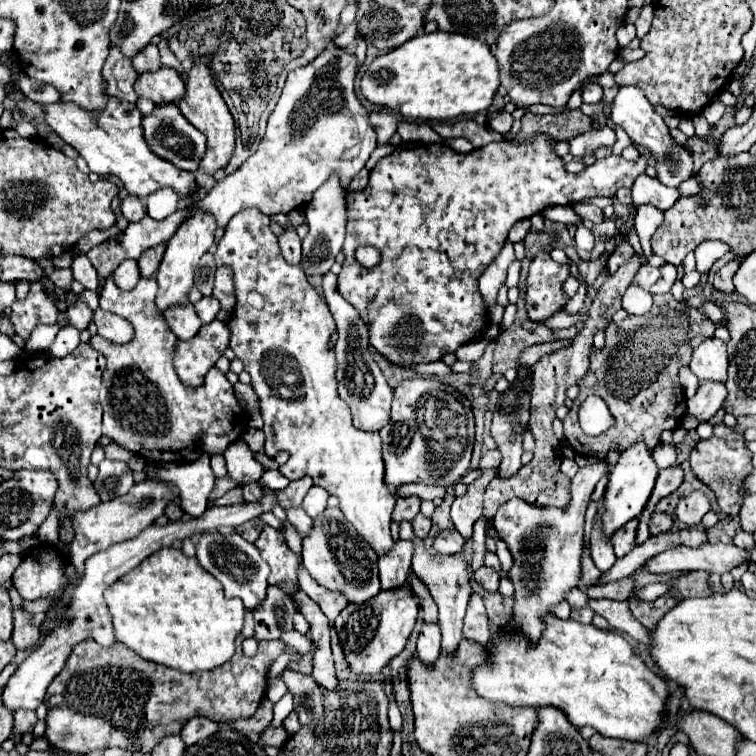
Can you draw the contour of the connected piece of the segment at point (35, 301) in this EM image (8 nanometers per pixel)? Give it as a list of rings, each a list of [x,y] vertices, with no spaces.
[[[34,280],[28,284],[30,284],[28,296],[24,300],[14,300],[12,314],[10,314],[16,334],[22,336],[24,342],[30,338],[34,326],[46,324],[48,320],[50,320],[50,324],[56,324],[58,314],[60,314],[56,302],[46,294],[46,290],[40,282]]]

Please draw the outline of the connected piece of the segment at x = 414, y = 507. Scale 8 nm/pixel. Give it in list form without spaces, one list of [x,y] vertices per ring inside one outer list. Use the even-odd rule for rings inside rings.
[[[408,496],[408,498],[396,498],[396,506],[392,512],[392,520],[394,522],[402,522],[402,520],[412,520],[420,510],[420,498],[416,496]]]

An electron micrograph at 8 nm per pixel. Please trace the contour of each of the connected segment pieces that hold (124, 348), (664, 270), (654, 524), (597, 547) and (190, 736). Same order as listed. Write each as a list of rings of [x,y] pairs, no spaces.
[[[108,276],[100,292],[100,308],[126,318],[134,326],[134,338],[128,344],[116,344],[99,335],[95,335],[90,340],[92,348],[106,358],[106,370],[102,374],[102,390],[100,390],[100,404],[104,408],[102,434],[152,464],[192,462],[192,456],[200,458],[204,450],[210,454],[224,452],[230,442],[238,440],[244,434],[248,418],[242,414],[242,408],[236,402],[232,384],[226,380],[226,376],[218,368],[210,368],[208,376],[204,378],[204,384],[196,388],[186,386],[178,378],[176,368],[172,364],[178,338],[174,336],[174,332],[170,332],[164,316],[158,312],[154,304],[156,288],[158,288],[156,280],[140,278],[136,288],[120,290],[114,284],[112,276]]]
[[[662,264],[660,266],[660,280],[650,288],[650,292],[652,294],[664,294],[664,292],[668,292],[672,288],[674,280],[676,280],[676,266]]]
[[[654,512],[650,518],[650,534],[660,534],[672,528],[672,518],[666,512]]]
[[[592,530],[592,560],[602,574],[608,572],[616,562],[612,544],[608,540],[596,540],[596,530]]]
[[[196,716],[184,724],[180,736],[182,736],[184,744],[190,746],[190,744],[196,744],[196,742],[212,736],[216,730],[218,730],[218,724],[214,720],[204,718],[204,716]]]

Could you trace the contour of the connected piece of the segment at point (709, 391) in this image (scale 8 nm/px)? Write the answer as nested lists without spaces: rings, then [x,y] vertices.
[[[702,380],[694,398],[688,400],[686,412],[696,416],[700,422],[706,422],[722,408],[724,400],[726,400],[726,386],[722,382]]]

